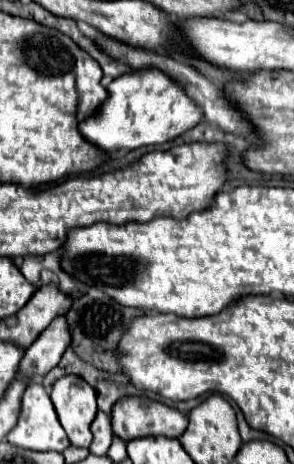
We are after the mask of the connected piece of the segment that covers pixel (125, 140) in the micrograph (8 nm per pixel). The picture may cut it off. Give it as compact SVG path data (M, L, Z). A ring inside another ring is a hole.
M146 69L146 73L124 73L112 79L106 89L110 97L104 101L100 111L80 123L80 133L106 153L166 143L202 121L202 111L186 95L182 85L172 77L166 77L166 73L158 73L158 69Z

